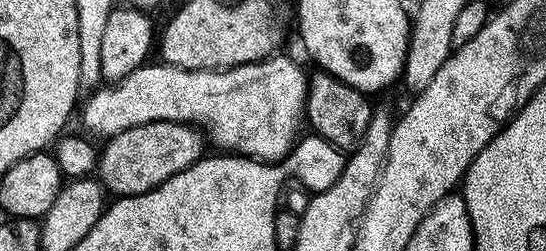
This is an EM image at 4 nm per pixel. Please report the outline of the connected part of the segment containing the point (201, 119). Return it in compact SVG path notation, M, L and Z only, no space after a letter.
M274 55L265 58L263 61L254 61L251 65L236 65L234 69L184 69L183 67L175 67L174 65L166 65L164 63L146 63L137 69L131 75L127 75L120 83L114 84L112 87L98 88L87 101L83 109L83 123L93 133L103 135L102 137L110 137L120 132L127 131L129 128L135 128L137 125L151 123L152 121L178 121L186 122L196 127L211 142L214 141L218 145L218 150L228 151L233 155L243 157L252 157L262 163L277 163L288 158L295 142L298 140L299 134L303 129L303 122L306 120L306 98L309 95L310 78L307 73L301 70L301 65L297 61L292 61L289 57L281 57L282 55Z

